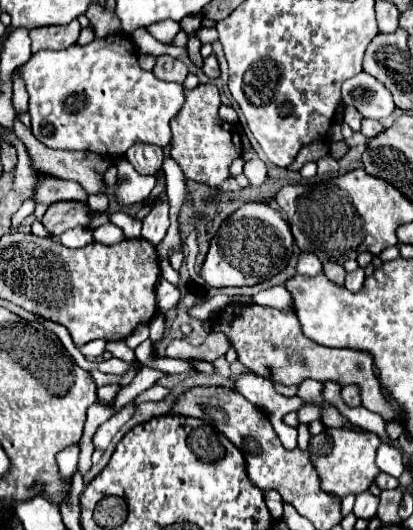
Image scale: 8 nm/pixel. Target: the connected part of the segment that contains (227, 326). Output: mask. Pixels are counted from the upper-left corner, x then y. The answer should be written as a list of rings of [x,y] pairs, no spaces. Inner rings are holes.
[[[228,304],[222,310],[222,322],[212,320],[212,328],[228,336],[232,348],[238,352],[238,360],[252,374],[284,386],[300,386],[308,378],[318,382],[332,380],[338,382],[340,386],[356,384],[360,386],[360,396],[364,400],[366,410],[380,414],[386,422],[396,420],[396,412],[380,394],[380,386],[374,376],[374,364],[370,354],[350,348],[326,348],[312,342],[300,332],[298,318],[292,310],[266,308],[258,304]]]

